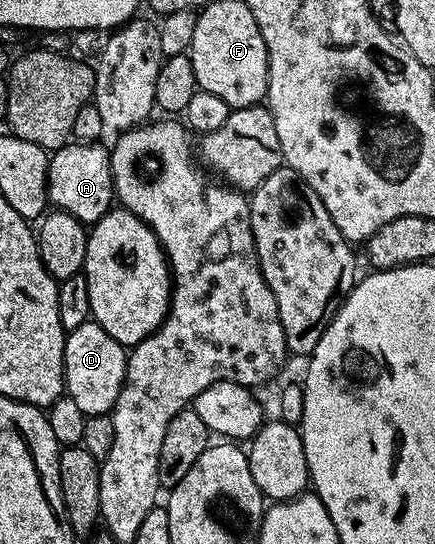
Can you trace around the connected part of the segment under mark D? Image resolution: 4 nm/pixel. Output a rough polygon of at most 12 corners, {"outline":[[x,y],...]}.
{"outline":[[95,322],[65,336],[67,397],[110,414],[126,348]]}

